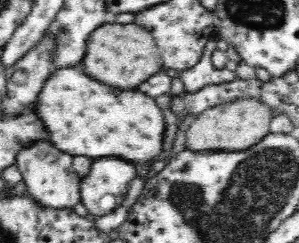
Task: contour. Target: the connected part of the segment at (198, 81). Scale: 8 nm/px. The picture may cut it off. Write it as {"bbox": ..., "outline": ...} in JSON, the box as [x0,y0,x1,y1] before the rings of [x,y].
{"bbox":[180,38,236,95],"outline":[[[214,38],[209,39],[198,63],[193,68],[180,72],[185,91],[190,95],[195,95],[197,91],[201,91],[207,85],[229,83],[236,79],[235,72],[225,68],[219,70],[213,66],[212,55],[216,50],[216,43]]]}

